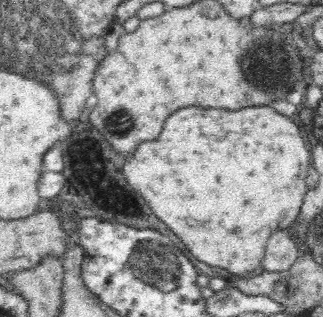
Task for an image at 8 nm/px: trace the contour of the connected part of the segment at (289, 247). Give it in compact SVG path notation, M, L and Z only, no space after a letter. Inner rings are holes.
M280 227L268 237L261 266L266 271L283 271L293 266L303 254L296 240L292 238L291 228Z

